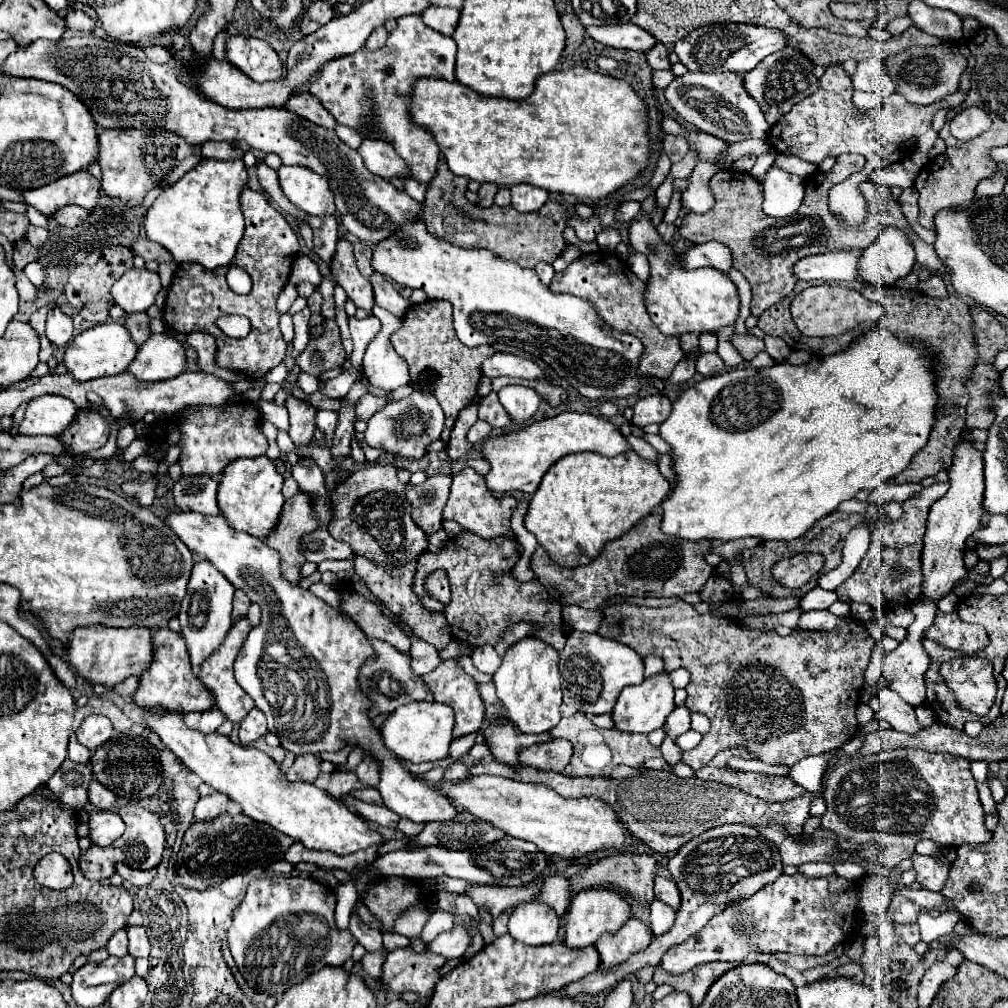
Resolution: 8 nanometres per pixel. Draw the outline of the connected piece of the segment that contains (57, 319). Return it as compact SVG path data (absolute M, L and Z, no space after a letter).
M59 308L51 310L47 316L47 338L55 346L67 346L73 340L73 320Z

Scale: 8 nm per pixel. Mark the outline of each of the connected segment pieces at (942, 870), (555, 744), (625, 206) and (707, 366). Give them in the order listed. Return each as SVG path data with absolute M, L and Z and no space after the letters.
M913 854L913 870L917 872L917 882L921 888L941 892L951 870L951 862L947 862L943 856L921 856Z
M551 740L545 744L533 744L519 752L519 762L537 770L563 772L571 758L571 744L567 740Z
M633 200L623 202L623 204L619 206L619 210L617 210L617 220L621 220L621 222L627 222L627 220L635 218L639 211L640 211L639 202Z
M707 352L707 354L701 354L699 360L697 360L697 372L703 374L703 376L715 376L715 374L721 374L725 368L723 360L719 358L717 352Z

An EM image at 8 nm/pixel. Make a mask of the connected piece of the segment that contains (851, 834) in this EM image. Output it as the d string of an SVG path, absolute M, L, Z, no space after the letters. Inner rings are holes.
M897 748L883 750L873 756L855 758L845 764L835 766L827 772L825 784L825 804L827 812L823 814L821 826L839 834L843 848L859 848L869 842L877 842L883 850L883 866L893 868L901 860L909 858L915 852L915 844L923 838L929 838L941 846L963 846L963 844L983 844L991 840L991 832L985 828L983 806L979 802L977 784L971 776L969 762L951 754L931 754L925 750ZM887 804L887 814L881 814L881 808Z

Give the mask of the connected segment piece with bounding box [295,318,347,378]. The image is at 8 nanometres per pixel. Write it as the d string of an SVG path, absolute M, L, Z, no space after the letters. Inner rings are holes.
M325 318L323 320L323 332L319 336L311 336L307 348L295 358L295 362L299 364L301 372L311 374L315 378L321 378L323 372L333 370L337 366L341 366L347 358L347 352L341 344L341 336L339 336L339 326L333 318ZM319 350L323 352L323 362L319 364L319 368L311 368L311 354Z

